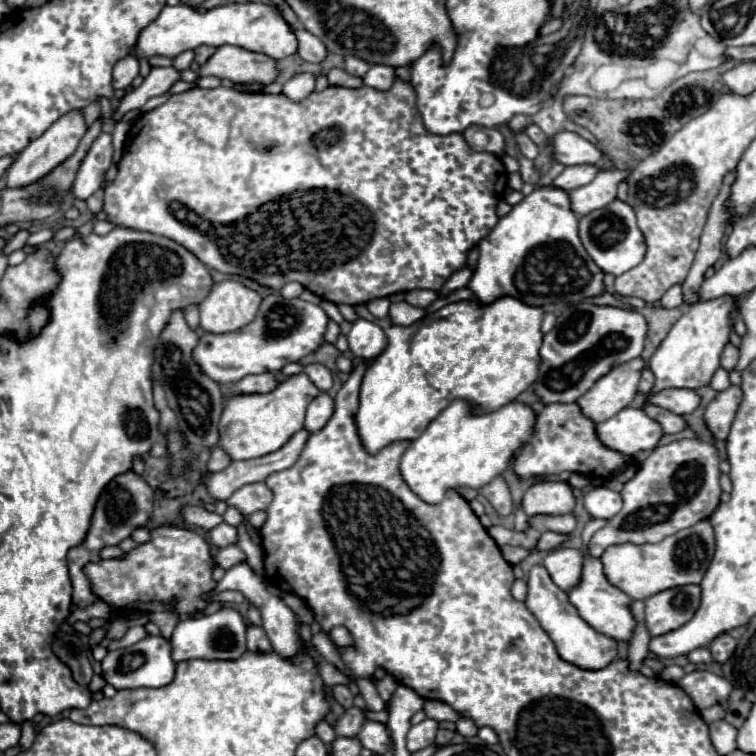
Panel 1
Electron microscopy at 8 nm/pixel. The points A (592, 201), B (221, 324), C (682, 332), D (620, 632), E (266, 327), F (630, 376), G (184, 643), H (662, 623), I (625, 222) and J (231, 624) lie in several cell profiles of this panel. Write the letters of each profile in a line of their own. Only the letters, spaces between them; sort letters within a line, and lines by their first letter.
A
B
C
D
E
F
G J
H
I

